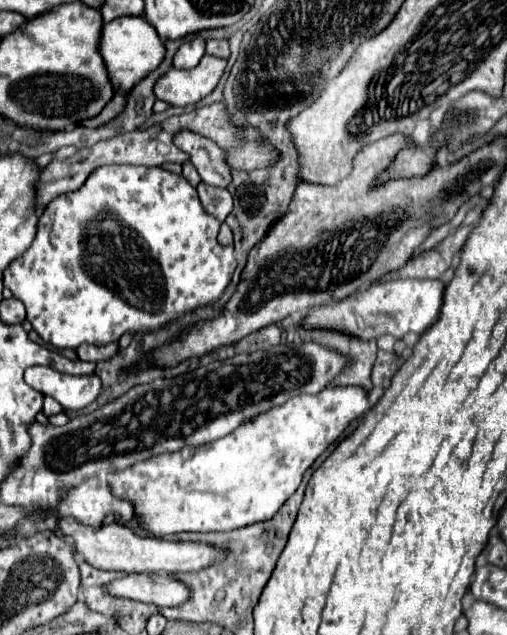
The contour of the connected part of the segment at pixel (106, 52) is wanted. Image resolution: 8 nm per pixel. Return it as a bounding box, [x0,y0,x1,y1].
[83,16,165,128]

